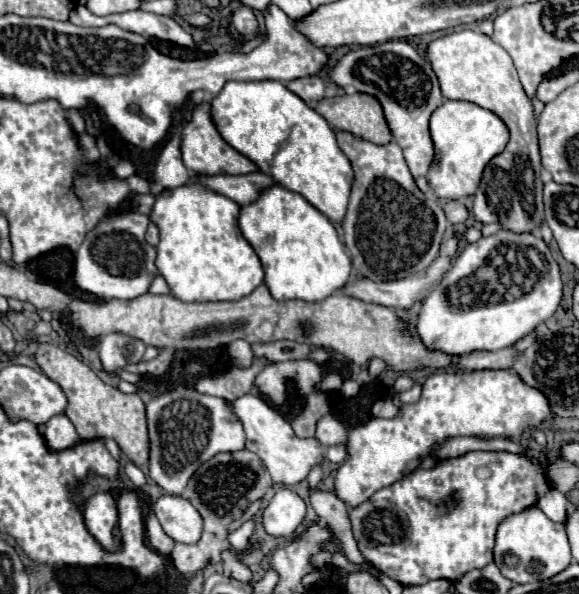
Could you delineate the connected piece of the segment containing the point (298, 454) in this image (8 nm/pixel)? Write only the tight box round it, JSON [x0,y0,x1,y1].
[228,394,324,486]

